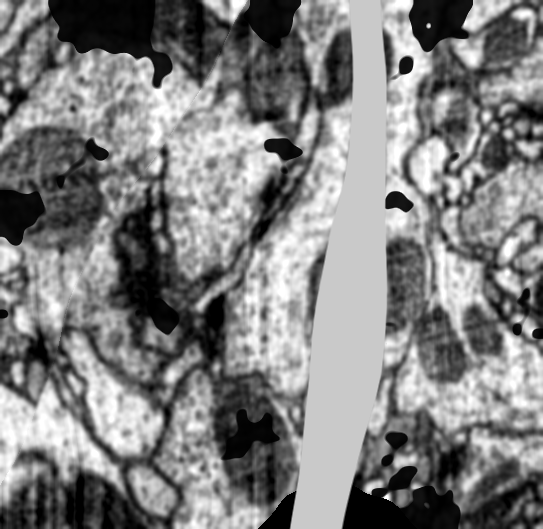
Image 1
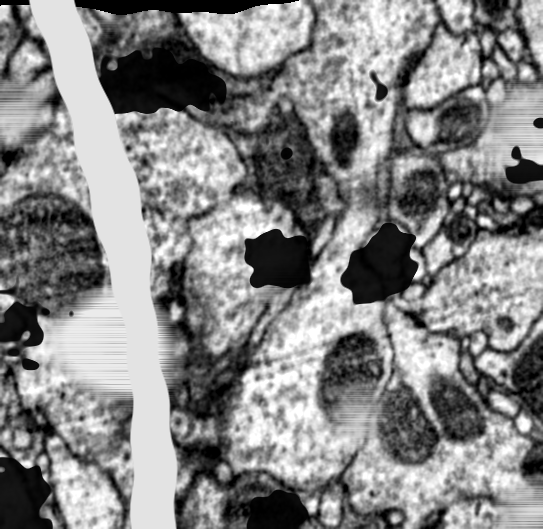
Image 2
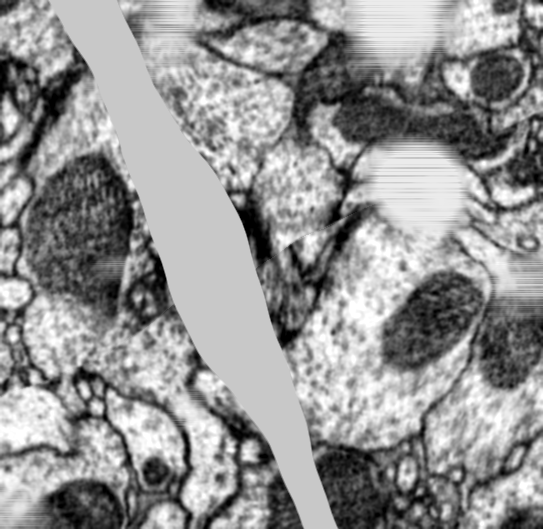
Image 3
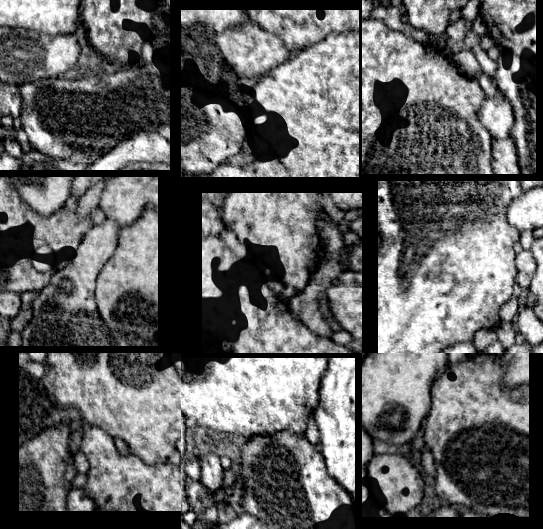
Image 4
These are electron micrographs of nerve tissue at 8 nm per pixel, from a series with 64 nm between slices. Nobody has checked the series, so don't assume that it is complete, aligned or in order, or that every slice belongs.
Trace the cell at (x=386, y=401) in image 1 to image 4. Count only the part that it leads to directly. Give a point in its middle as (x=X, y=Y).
(x=210, y=469)

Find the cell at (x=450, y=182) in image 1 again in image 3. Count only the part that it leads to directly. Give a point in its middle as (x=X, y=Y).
(x=473, y=185)

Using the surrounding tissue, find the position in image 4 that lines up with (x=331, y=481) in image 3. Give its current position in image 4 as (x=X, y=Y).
(x=282, y=456)

